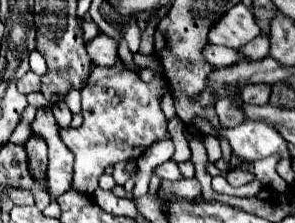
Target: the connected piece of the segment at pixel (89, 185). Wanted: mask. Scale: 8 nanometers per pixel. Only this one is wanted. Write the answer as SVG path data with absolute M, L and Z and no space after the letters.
M118 61L118 67L94 67L90 73L88 83L82 87L82 127L70 131L60 129L60 139L64 145L74 153L74 181L72 187L80 193L92 195L98 187L98 177L104 173L108 165L116 165L124 159L138 159L140 153L144 153L152 143L162 141L166 135L166 119L160 109L160 97L164 95L164 83L160 79L154 79L152 83L144 83L136 73L124 71L124 63Z

